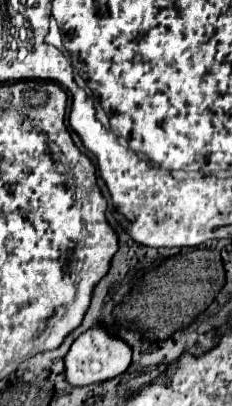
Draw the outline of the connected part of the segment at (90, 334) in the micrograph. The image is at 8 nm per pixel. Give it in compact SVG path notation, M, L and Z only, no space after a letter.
M101 325L83 333L65 357L65 377L71 385L91 385L121 375L131 363L131 347L121 339L109 335Z

